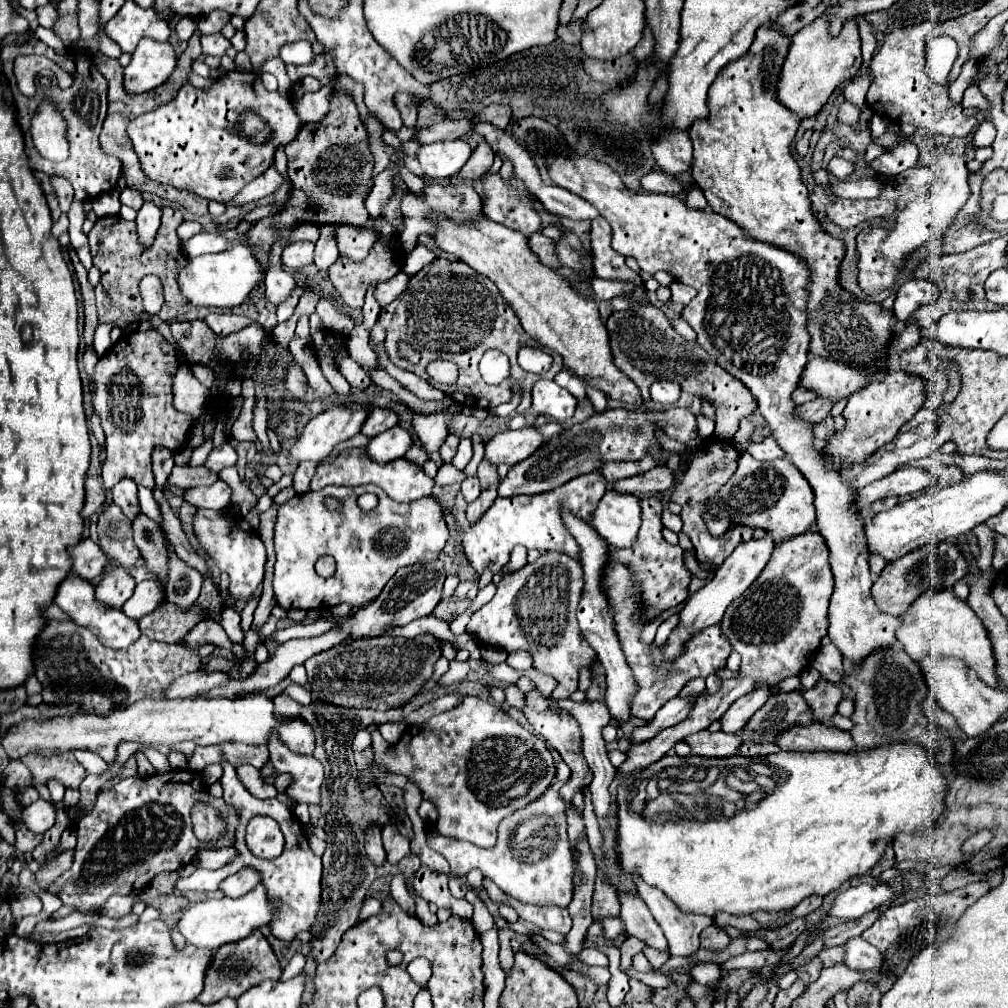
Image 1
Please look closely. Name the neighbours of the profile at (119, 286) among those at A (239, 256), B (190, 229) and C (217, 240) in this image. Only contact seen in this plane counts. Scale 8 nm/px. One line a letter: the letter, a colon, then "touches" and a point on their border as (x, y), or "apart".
A: touches (178, 284)
B: touches (176, 230)
C: touches (182, 250)

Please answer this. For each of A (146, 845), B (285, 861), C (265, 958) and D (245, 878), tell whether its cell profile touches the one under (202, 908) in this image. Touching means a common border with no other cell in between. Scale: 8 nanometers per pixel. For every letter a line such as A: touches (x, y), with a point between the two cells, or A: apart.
A: apart
B: touches (269, 902)
C: touches (238, 940)
D: touches (243, 895)

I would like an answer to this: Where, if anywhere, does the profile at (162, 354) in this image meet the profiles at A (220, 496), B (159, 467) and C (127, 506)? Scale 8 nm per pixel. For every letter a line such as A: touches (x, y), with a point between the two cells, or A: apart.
A: apart
B: touches (151, 461)
C: touches (121, 479)

